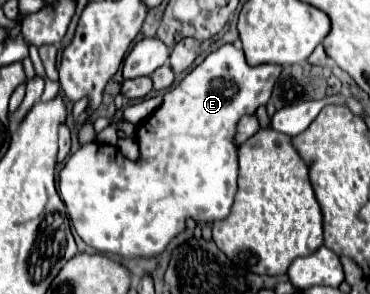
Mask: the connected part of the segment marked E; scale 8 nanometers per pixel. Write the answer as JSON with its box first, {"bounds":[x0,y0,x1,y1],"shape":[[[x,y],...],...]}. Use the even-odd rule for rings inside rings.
{"bounds":[58,44,282,258],"shape":[[[224,44],[210,52],[204,62],[198,64],[178,86],[168,90],[160,108],[156,108],[152,116],[138,126],[136,138],[140,146],[140,158],[136,162],[128,160],[116,146],[102,142],[80,146],[66,160],[58,180],[58,194],[66,204],[68,216],[78,236],[98,252],[120,254],[124,258],[150,258],[164,252],[168,242],[186,228],[186,218],[192,218],[200,224],[226,218],[234,202],[238,178],[238,148],[232,142],[236,124],[242,116],[254,114],[256,108],[268,102],[280,70],[282,68],[276,64],[250,66],[242,48]]]}

